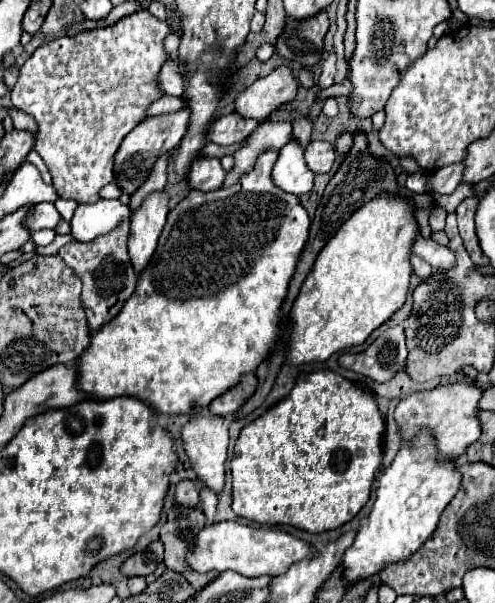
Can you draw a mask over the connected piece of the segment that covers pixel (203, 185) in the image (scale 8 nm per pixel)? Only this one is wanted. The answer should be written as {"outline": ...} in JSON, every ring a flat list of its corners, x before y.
{"outline":[[203,157,203,159,195,161,195,167,191,167,189,185,191,185,191,189,199,189,199,191,217,191,217,189,221,189,225,175,227,173,221,167,219,159]]}

